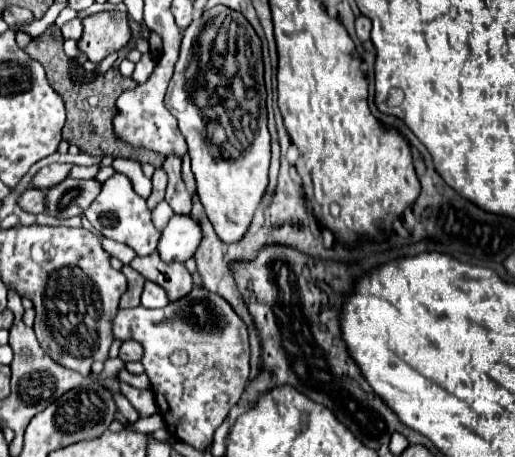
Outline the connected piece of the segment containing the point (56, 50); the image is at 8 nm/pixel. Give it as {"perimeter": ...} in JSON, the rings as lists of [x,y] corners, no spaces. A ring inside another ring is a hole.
{"perimeter":[[[49,25],[43,35],[35,37],[25,47],[25,51],[33,59],[37,59],[37,61],[43,63],[51,87],[65,101],[65,107],[67,107],[67,123],[63,127],[63,139],[67,139],[71,145],[77,145],[83,153],[89,153],[93,157],[109,157],[109,155],[113,155],[113,157],[135,159],[139,163],[153,163],[155,167],[161,167],[163,165],[163,159],[165,157],[161,153],[147,151],[147,149],[141,149],[141,147],[133,147],[133,145],[121,141],[115,135],[115,129],[113,129],[113,117],[117,113],[115,101],[123,93],[123,79],[125,79],[125,91],[137,87],[133,79],[123,77],[119,73],[119,69],[109,69],[109,73],[105,73],[101,77],[95,77],[93,81],[85,81],[85,83],[73,81],[73,61],[65,55],[63,35],[61,35],[61,29],[57,25]]]}

